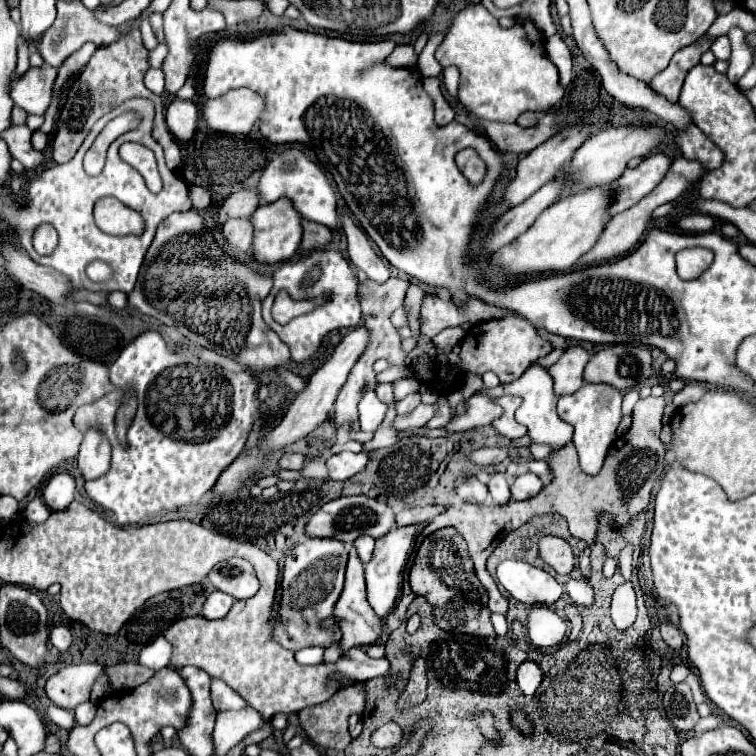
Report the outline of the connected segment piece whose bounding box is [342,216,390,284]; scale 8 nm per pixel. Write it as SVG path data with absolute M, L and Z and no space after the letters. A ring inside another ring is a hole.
M342 216L342 224L344 224L344 232L348 236L348 254L350 254L350 262L364 270L368 274L370 280L384 284L390 278L390 270L388 264L374 252L368 236L364 234L364 230L348 216Z

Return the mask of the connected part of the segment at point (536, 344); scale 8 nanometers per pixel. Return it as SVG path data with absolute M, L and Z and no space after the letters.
M504 316L500 320L490 320L490 322L482 322L476 324L474 328L468 330L468 336L462 340L462 364L460 366L452 366L450 370L434 370L434 368L420 368L420 376L426 380L432 380L436 386L446 384L456 380L462 372L472 372L472 374L484 374L488 370L492 370L500 382L512 382L516 378L520 378L526 368L532 366L532 362L536 362L538 358L544 358L546 354L550 354L552 346L548 340L544 340L536 328L520 318L520 316Z

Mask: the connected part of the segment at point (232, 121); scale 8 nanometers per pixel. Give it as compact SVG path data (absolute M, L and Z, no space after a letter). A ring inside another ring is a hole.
M236 88L220 98L208 98L202 104L202 118L214 132L222 134L248 134L252 124L258 122L264 100L248 90Z

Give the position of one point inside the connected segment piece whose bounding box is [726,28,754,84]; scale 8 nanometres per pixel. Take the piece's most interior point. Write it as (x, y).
(741, 59)

